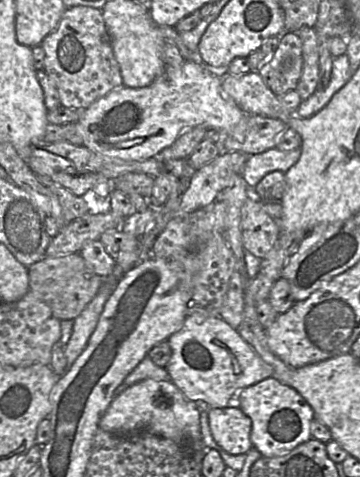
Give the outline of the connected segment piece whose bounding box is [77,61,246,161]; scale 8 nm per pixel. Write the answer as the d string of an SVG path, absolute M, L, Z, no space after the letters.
M185 61L179 66L167 66L165 72L146 87L122 86L113 89L88 108L81 110L77 123L82 146L107 157L125 161L145 161L158 155L163 149L171 146L181 134L196 126L220 131L220 136L224 136L225 141L231 131L246 117L246 113L221 88L220 77L227 72L228 67Z

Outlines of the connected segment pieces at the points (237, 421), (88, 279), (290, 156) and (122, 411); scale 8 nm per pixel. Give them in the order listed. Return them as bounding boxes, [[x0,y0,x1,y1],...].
[[208,407,253,455],[28,253,104,320],[243,147,300,187],[99,379,202,446]]

